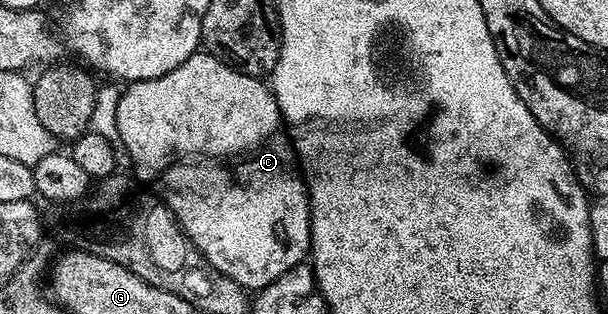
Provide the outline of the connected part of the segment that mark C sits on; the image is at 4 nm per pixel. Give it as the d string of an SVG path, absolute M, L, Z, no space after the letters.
M199 50L184 62L180 62L176 70L168 70L168 74L160 78L127 83L122 88L122 97L116 106L116 126L122 135L122 148L130 151L135 177L138 175L142 180L154 180L171 164L171 168L166 172L166 207L174 213L174 219L178 221L186 237L200 250L207 264L235 280L241 288L257 290L268 286L273 280L280 278L280 274L292 270L307 259L310 250L310 195L306 192L306 182L300 175L293 143L282 123L282 115L276 106L276 98L270 91L269 83L263 82L257 76L249 76L229 68L224 61L218 60L205 50Z

